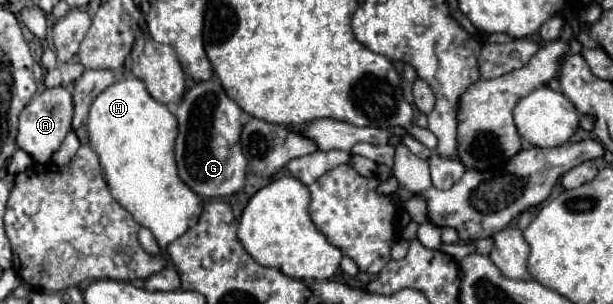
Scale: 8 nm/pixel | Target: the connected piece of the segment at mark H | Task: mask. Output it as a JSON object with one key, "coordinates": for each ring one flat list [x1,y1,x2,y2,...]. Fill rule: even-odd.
{"coordinates":[[125,76,105,88,91,104,87,130,89,144,99,154,103,176,113,198,137,224,153,232,161,250,197,224,203,202,181,182,175,164,177,118,165,104,149,96,141,80]]}

